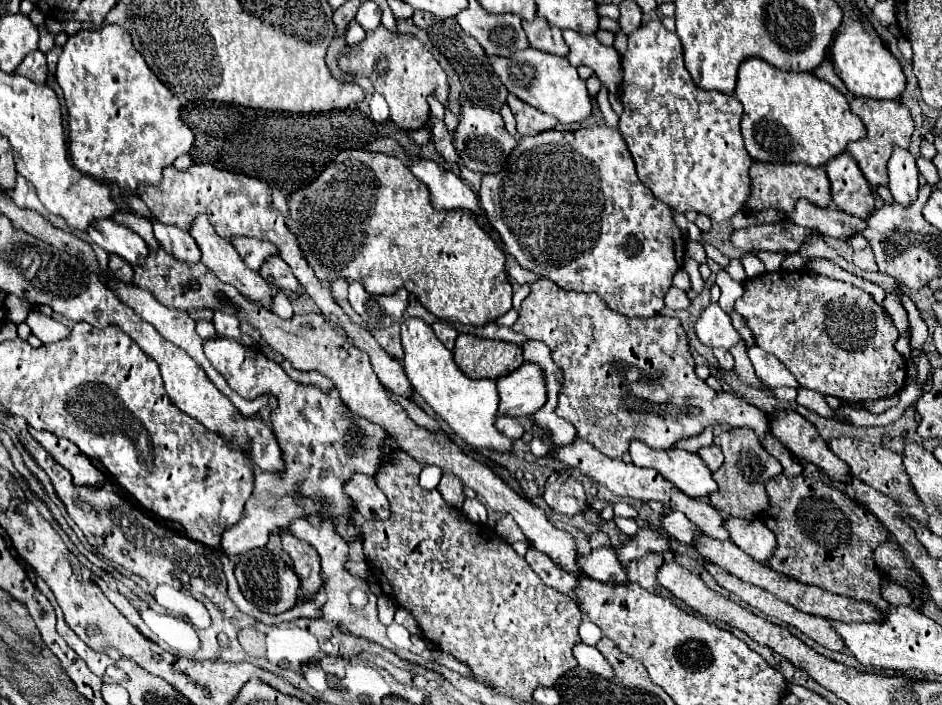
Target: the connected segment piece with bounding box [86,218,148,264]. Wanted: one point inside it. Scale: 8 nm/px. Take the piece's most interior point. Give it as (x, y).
(116, 239)

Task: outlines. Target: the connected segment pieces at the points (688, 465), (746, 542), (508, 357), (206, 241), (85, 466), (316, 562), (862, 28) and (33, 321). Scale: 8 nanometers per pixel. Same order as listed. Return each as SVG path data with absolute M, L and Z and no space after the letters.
M640 440L630 444L630 456L636 466L654 468L660 476L672 482L690 498L702 498L716 492L718 484L712 478L708 466L700 460L698 454L686 450L654 450Z
M728 518L726 528L732 536L732 542L750 554L754 560L764 562L772 558L776 550L776 534L766 528L762 520L744 520L744 518Z
M458 334L454 360L470 378L500 378L514 372L522 362L522 350L510 342Z
M198 216L198 218L196 218L196 222L194 222L192 228L190 228L190 234L192 234L192 238L196 240L196 244L198 244L200 252L202 252L202 264L204 264L208 270L212 270L218 280L222 280L222 282L226 282L226 284L232 284L234 288L238 288L238 292L240 292L242 296L250 298L252 302L260 304L262 308L270 308L270 306L272 306L272 290L270 290L268 282L266 282L258 272L254 272L254 270L250 270L250 268L246 268L246 266L242 264L242 260L240 260L238 252L232 248L232 244L226 242L224 238L220 238L220 236L214 232L214 228L212 228L212 224L208 222L206 216Z
M28 428L28 430L44 446L44 450L48 450L48 454L52 454L54 460L60 462L60 466L64 466L72 474L76 486L86 486L86 488L104 486L106 476L92 464L90 458L86 458L80 450L76 450L72 442L68 442L52 432L32 430L32 428Z
M284 532L282 534L282 548L294 562L294 572L302 582L302 596L308 600L316 596L324 584L320 576L320 556L316 550L310 548L308 542Z
M840 4L840 6L844 10L844 18L832 42L832 62L836 64L834 66L836 74L842 78L844 86L854 96L866 96L876 100L896 100L902 94L906 84L906 76L898 60L890 54L890 50L884 46L884 42L872 30L872 26L868 26L868 22L860 18L858 8L854 8L852 4Z
M30 312L30 316L26 318L26 324L30 326L32 334L42 340L42 344L60 342L60 340L70 336L70 330L64 324L56 322L54 318L48 318L40 312Z

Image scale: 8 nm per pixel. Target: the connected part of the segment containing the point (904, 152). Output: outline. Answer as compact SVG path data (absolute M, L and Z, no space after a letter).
M894 148L890 162L888 162L888 176L890 176L890 192L894 202L908 206L918 196L918 166L916 156L908 148Z

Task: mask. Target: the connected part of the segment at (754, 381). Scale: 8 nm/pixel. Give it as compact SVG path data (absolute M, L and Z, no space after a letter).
M740 344L740 346L734 346L730 352L732 352L734 362L736 362L736 364L734 364L734 372L738 374L738 378L740 378L744 384L748 384L748 386L766 390L768 386L764 386L764 382L756 376L756 372L752 372L752 362L748 360L744 346L742 346L742 344Z

